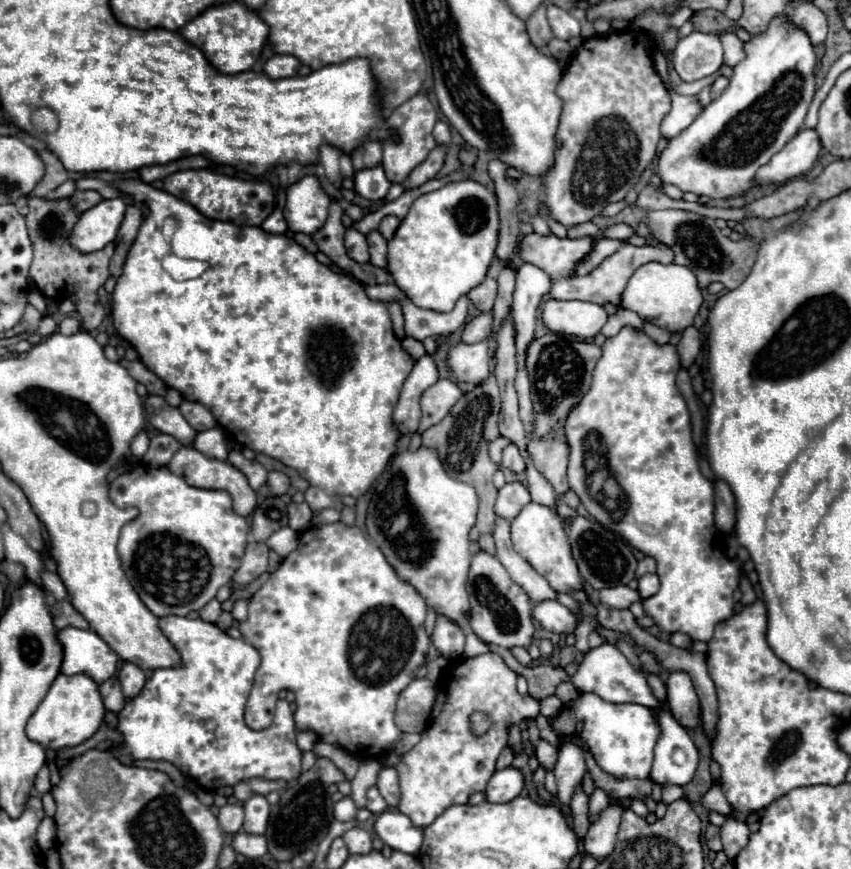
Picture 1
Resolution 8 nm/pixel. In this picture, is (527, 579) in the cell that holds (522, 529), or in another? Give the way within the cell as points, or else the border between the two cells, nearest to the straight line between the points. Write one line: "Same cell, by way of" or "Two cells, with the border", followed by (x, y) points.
Two cells, with the border (511, 522), (511, 540), (514, 549), (523, 558), (526, 558), (526, 561), (530, 562), (534, 571), (537, 571), (546, 578), (550, 587), (557, 593)

